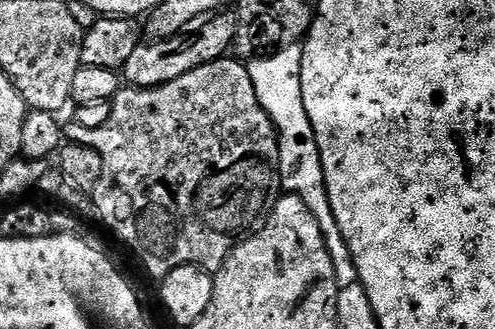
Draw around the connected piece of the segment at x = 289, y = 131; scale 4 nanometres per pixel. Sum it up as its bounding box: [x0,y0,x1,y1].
[248,43,358,289]

